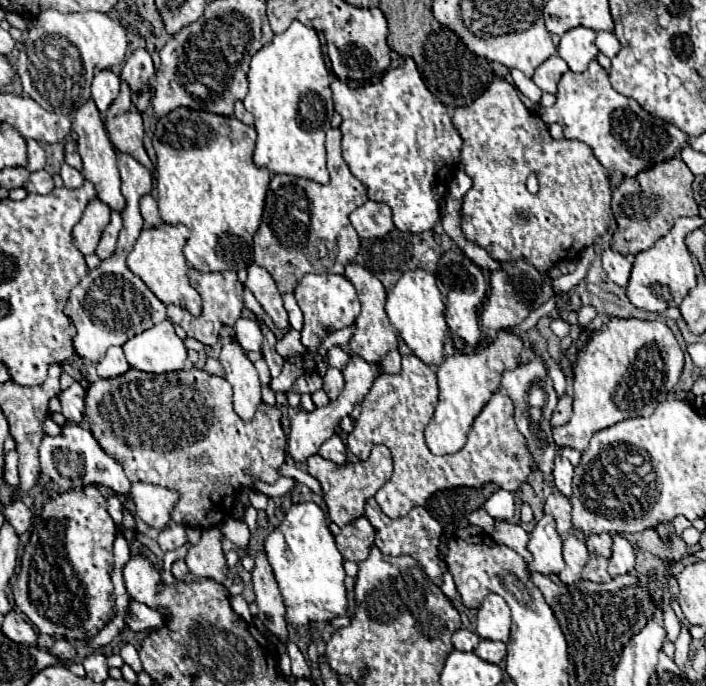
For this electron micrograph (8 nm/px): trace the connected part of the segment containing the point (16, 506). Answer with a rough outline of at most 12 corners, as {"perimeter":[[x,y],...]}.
{"perimeter":[[22,501],[6,505],[4,517],[16,533],[30,527],[32,511]]}

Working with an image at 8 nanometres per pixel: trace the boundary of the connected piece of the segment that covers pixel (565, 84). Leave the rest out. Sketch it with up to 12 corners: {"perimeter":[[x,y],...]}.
{"perimeter":[[598,61],[566,71],[546,125],[636,177],[678,157],[682,129],[616,93]]}

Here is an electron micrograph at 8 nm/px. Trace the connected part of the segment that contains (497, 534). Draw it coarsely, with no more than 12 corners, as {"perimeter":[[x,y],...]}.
{"perimeter":[[496,521],[492,539],[520,553],[526,563],[528,533],[506,521]]}

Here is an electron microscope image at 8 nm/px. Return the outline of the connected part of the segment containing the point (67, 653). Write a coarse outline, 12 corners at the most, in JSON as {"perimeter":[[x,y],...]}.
{"perimeter":[[58,639],[50,653],[66,659],[76,659],[76,647],[66,639]]}

